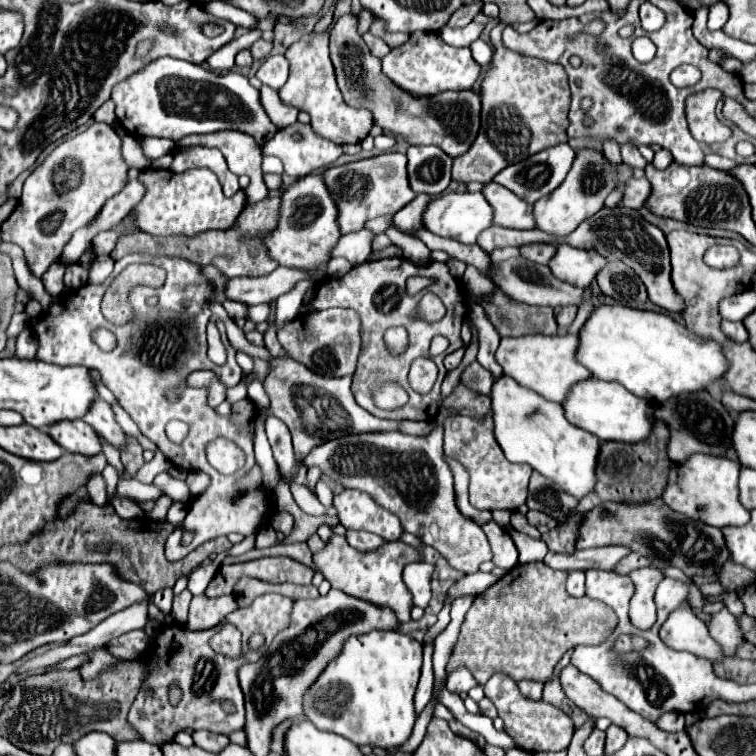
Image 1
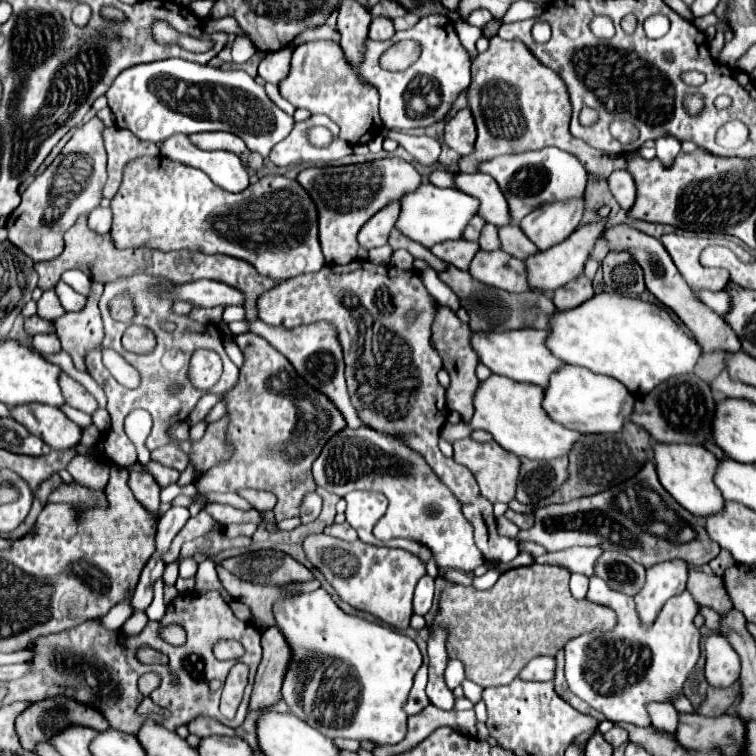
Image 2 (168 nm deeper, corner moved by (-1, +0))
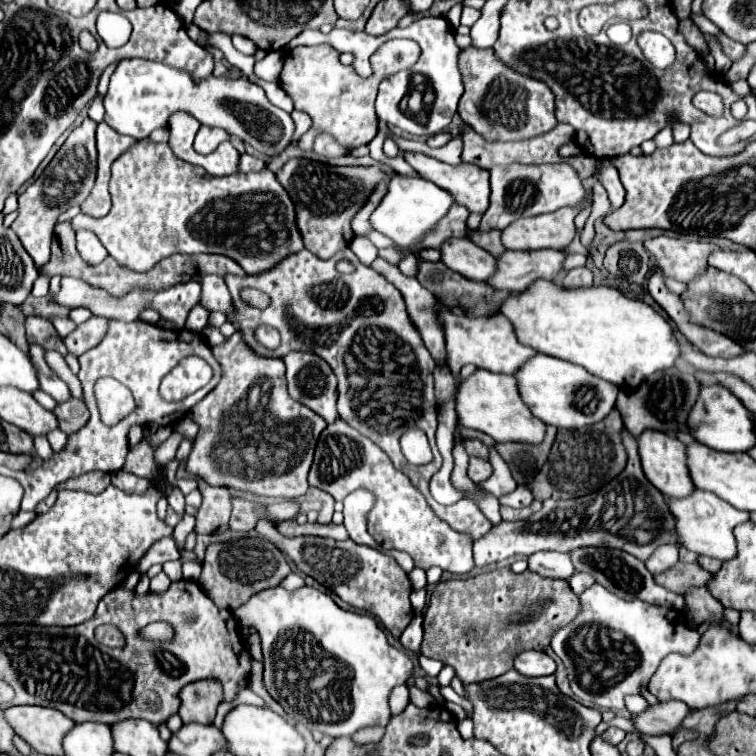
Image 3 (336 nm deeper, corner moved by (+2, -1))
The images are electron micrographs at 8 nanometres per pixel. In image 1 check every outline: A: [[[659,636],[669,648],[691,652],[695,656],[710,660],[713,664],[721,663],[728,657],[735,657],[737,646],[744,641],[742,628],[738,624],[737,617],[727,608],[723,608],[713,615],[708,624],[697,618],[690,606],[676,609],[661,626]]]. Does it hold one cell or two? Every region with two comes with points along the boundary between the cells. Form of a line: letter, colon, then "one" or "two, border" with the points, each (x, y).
A: two, border (708, 624), (708, 633), (719, 644), (726, 657)

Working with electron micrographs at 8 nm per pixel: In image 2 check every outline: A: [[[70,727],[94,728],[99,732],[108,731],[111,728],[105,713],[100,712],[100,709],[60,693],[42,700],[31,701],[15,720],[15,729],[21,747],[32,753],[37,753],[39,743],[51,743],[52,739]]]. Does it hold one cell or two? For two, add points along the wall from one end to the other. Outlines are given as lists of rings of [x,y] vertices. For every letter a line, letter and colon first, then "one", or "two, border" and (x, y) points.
A: one

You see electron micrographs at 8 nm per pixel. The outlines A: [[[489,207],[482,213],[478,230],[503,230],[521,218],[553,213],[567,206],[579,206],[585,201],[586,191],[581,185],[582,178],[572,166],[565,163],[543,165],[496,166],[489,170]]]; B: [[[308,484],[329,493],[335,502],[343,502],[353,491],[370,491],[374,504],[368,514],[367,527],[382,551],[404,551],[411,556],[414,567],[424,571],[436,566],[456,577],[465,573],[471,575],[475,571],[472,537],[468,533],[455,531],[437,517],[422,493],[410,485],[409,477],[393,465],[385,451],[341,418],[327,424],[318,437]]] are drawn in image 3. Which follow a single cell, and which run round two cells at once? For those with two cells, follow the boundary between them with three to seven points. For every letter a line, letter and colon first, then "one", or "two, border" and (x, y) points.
A: one
B: one

